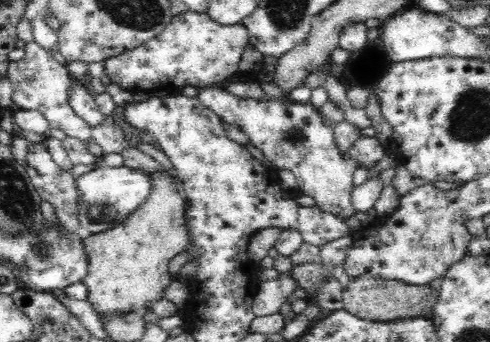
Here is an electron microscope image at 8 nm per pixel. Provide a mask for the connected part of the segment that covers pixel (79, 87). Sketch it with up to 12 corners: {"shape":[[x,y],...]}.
{"shape":[[72,78],[69,106],[93,128],[100,126],[96,95]]}

